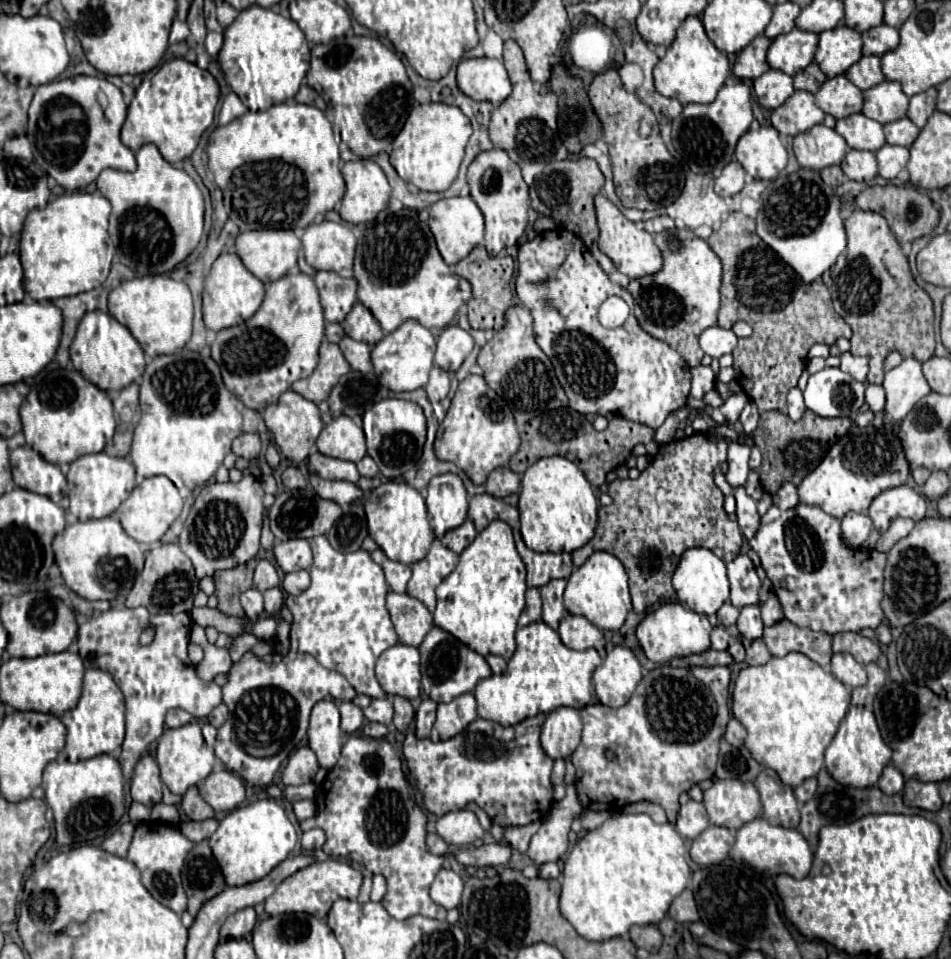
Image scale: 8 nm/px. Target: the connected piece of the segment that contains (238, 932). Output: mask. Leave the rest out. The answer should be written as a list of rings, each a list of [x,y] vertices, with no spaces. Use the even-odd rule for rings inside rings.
[[[252,907],[236,911],[224,921],[224,925],[220,929],[220,939],[226,941],[226,939],[246,937],[246,935],[252,933],[254,925],[256,925],[256,911]]]

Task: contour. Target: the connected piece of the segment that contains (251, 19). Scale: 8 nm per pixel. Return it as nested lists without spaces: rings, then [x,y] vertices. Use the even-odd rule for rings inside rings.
[[[252,5],[224,29],[224,45],[218,53],[218,63],[226,83],[242,99],[250,111],[264,111],[276,103],[290,101],[310,67],[310,47],[300,27],[270,9]]]

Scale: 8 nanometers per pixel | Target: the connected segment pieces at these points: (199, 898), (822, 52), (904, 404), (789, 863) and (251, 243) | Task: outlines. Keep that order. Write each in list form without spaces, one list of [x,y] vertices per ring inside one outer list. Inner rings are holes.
[[[208,841],[196,843],[182,869],[182,885],[188,895],[188,913],[198,915],[200,907],[226,889],[222,871],[208,847]]]
[[[838,25],[830,31],[820,33],[816,63],[826,73],[826,77],[836,77],[846,73],[846,69],[862,57],[860,49],[862,49],[860,33],[852,31],[850,27]]]
[[[904,359],[902,365],[894,367],[884,375],[884,391],[886,391],[886,405],[884,405],[884,427],[896,427],[902,419],[910,413],[910,409],[926,397],[932,389],[928,387],[922,375],[922,363],[916,359]]]
[[[754,819],[746,825],[742,825],[736,833],[736,843],[730,849],[730,857],[736,861],[736,855],[742,857],[742,861],[748,867],[754,867],[760,873],[788,873],[796,879],[802,879],[808,875],[810,865],[812,865],[812,851],[806,843],[806,839],[796,831],[796,829],[786,829],[786,827],[772,827],[764,819]]]
[[[262,229],[262,231],[244,231],[236,239],[236,255],[242,259],[244,267],[254,273],[262,283],[272,283],[286,273],[294,271],[298,267],[298,249],[300,249],[300,239],[294,235],[294,231],[272,231],[272,229]]]

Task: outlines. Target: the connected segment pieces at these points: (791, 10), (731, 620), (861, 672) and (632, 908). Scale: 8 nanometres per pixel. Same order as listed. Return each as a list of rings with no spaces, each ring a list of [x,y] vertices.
[[[786,1],[786,3],[778,3],[774,5],[774,13],[772,13],[772,19],[768,23],[768,27],[764,29],[764,35],[774,39],[782,33],[788,33],[794,29],[794,19],[798,17],[800,13],[800,7],[792,1]]]
[[[724,603],[720,609],[718,609],[718,623],[720,625],[724,625],[724,627],[728,627],[728,625],[734,625],[736,623],[736,619],[738,619],[738,615],[740,615],[740,609],[736,609],[736,607],[732,607],[732,603]]]
[[[836,653],[832,657],[830,671],[844,685],[850,685],[850,687],[866,685],[866,669],[850,653]]]
[[[620,813],[606,819],[594,831],[588,831],[568,853],[562,871],[560,913],[570,925],[588,941],[604,941],[622,937],[632,925],[656,925],[666,917],[666,911],[676,895],[686,889],[690,881],[690,867],[686,863],[684,839],[670,823],[654,823],[646,813]]]

